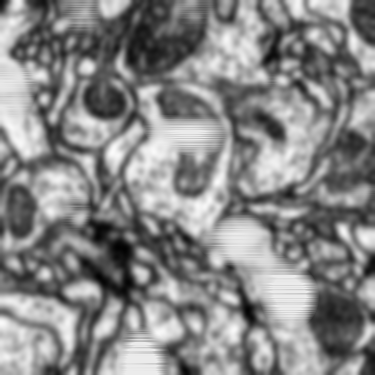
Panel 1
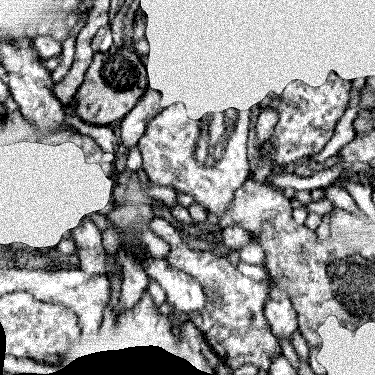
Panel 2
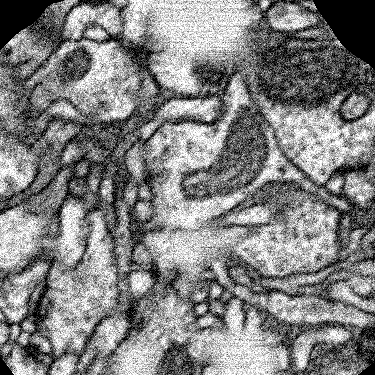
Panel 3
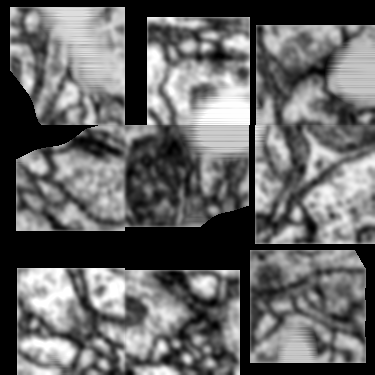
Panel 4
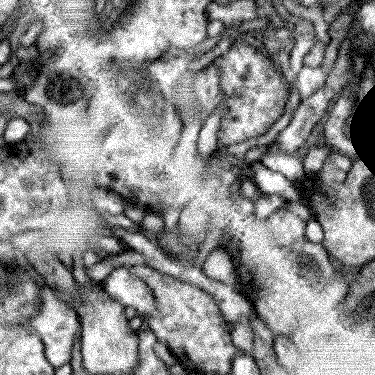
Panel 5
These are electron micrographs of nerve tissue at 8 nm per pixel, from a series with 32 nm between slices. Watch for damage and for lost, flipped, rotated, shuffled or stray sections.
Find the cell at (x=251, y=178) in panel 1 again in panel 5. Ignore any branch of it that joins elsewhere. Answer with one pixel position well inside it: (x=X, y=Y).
(x=256, y=97)

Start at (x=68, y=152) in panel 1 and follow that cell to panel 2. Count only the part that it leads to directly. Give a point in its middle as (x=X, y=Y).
(x=105, y=136)

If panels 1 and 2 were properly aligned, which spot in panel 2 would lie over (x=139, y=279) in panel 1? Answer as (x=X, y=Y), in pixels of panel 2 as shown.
(x=159, y=253)

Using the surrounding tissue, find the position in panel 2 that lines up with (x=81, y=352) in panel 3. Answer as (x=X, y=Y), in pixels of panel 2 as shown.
(x=277, y=343)

